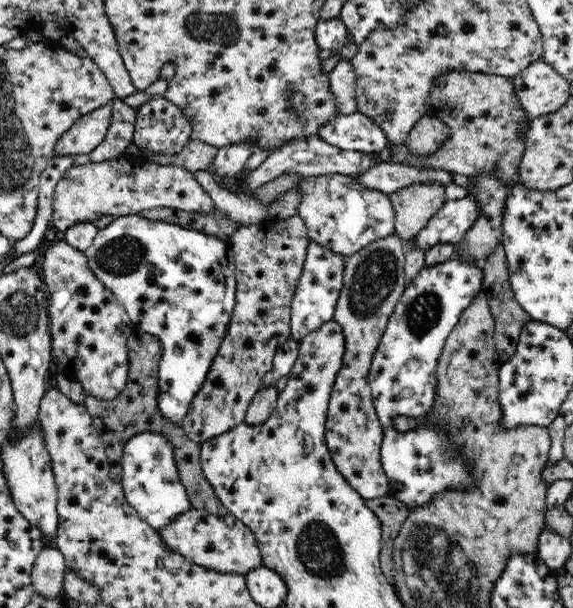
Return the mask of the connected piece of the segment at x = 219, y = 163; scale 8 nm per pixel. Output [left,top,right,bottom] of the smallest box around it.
[211,140,255,180]

